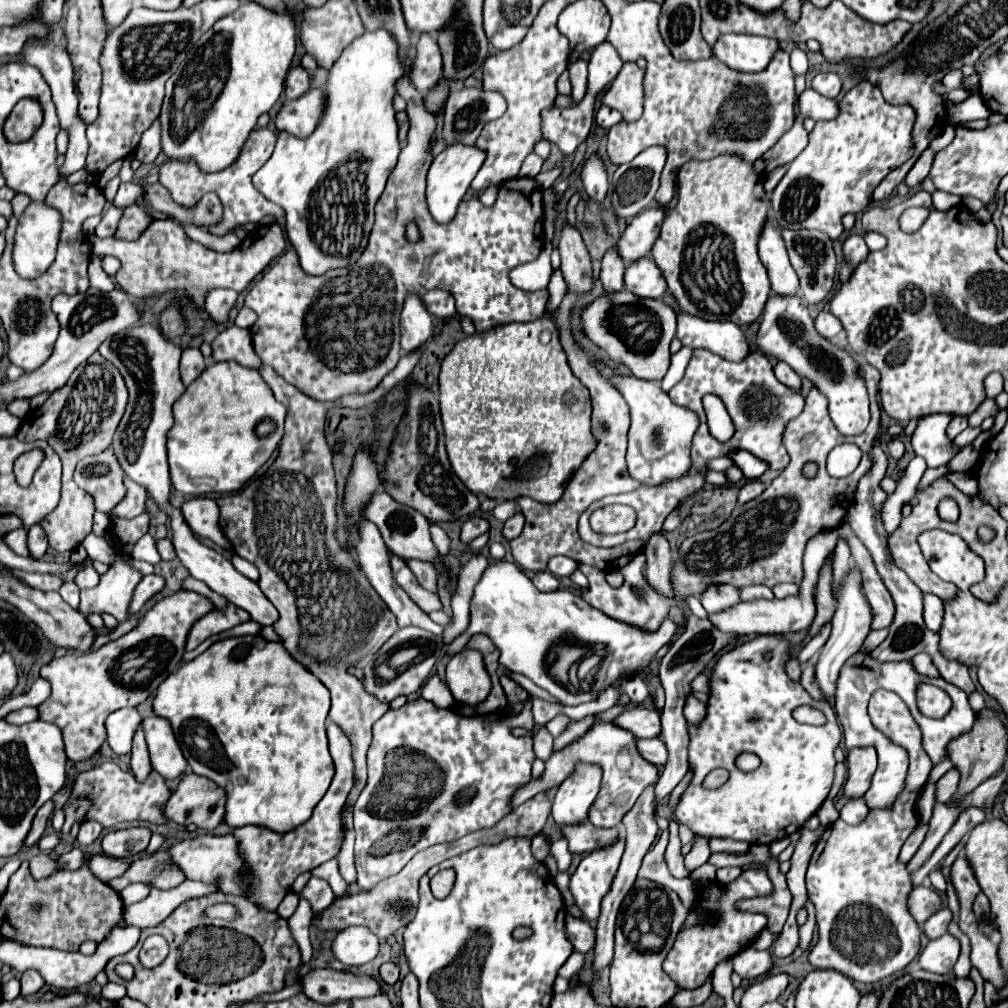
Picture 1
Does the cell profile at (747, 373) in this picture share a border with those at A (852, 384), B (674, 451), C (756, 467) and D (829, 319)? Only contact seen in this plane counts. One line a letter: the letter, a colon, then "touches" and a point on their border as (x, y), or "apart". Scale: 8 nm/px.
A: touches (763, 353)
B: touches (697, 426)
C: touches (751, 453)
D: apart

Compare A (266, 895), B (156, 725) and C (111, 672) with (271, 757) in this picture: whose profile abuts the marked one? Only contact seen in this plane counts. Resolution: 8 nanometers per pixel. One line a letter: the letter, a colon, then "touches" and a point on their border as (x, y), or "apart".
A: touches (315, 804)
B: touches (173, 734)
C: touches (166, 677)

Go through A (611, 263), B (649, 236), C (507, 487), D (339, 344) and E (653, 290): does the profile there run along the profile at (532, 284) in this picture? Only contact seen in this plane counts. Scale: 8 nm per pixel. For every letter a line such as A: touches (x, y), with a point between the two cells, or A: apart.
A: apart
B: apart
C: touches (549, 280)
D: touches (521, 264)
E: apart

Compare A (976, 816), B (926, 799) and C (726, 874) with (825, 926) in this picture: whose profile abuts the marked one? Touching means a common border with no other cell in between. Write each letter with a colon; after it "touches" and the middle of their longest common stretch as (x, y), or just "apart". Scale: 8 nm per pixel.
A: touches (911, 880)
B: touches (916, 803)
C: apart

